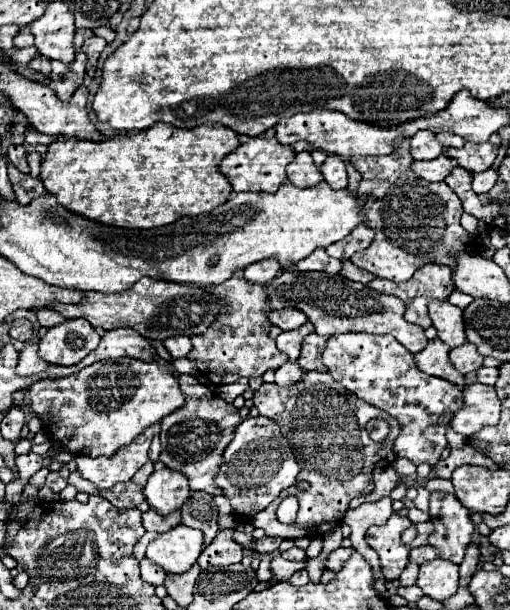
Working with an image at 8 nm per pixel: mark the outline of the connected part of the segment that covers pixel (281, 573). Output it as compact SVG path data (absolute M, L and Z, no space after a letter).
M274 554L272 560L272 574L276 580L286 580L290 578L294 572L298 570L306 570L306 560L302 562L292 562L292 560L284 560L280 554Z

